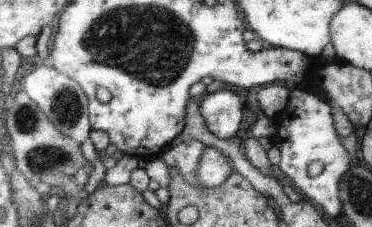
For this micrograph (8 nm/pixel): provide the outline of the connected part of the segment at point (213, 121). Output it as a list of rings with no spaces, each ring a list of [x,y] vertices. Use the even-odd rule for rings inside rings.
[[[230,89],[208,95],[202,101],[200,113],[206,119],[208,131],[224,141],[236,141],[236,133],[242,129],[244,115],[248,115],[240,97]]]

